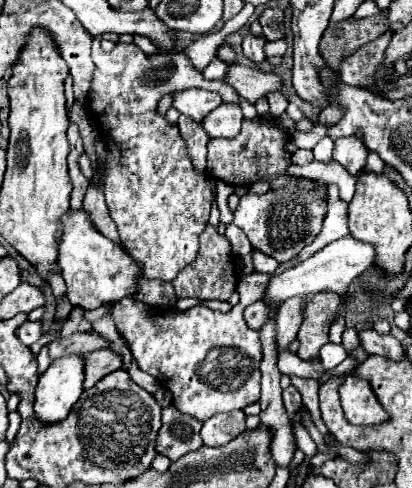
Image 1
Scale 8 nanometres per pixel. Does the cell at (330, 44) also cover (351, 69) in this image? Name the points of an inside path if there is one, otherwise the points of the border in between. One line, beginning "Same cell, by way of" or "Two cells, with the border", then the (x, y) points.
Two cells, with the border (336, 72), (343, 64), (344, 58), (351, 56), (358, 48), (364, 47), (364, 44), (372, 43), (376, 38), (391, 31)

